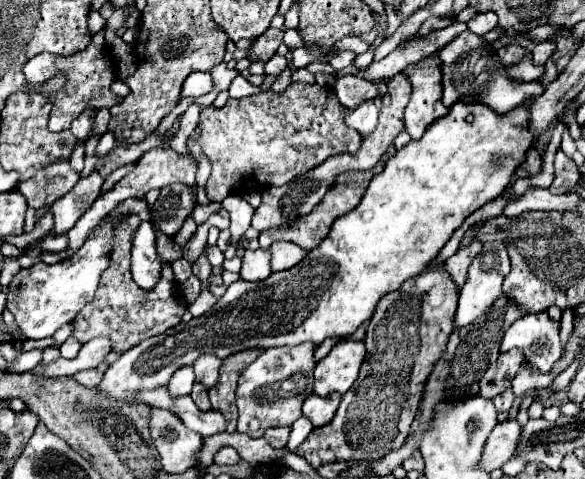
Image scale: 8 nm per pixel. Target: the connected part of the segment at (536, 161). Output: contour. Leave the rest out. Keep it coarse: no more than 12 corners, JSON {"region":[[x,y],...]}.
{"region":[[536,148],[526,156],[522,168],[528,174],[542,170],[542,156]]}

